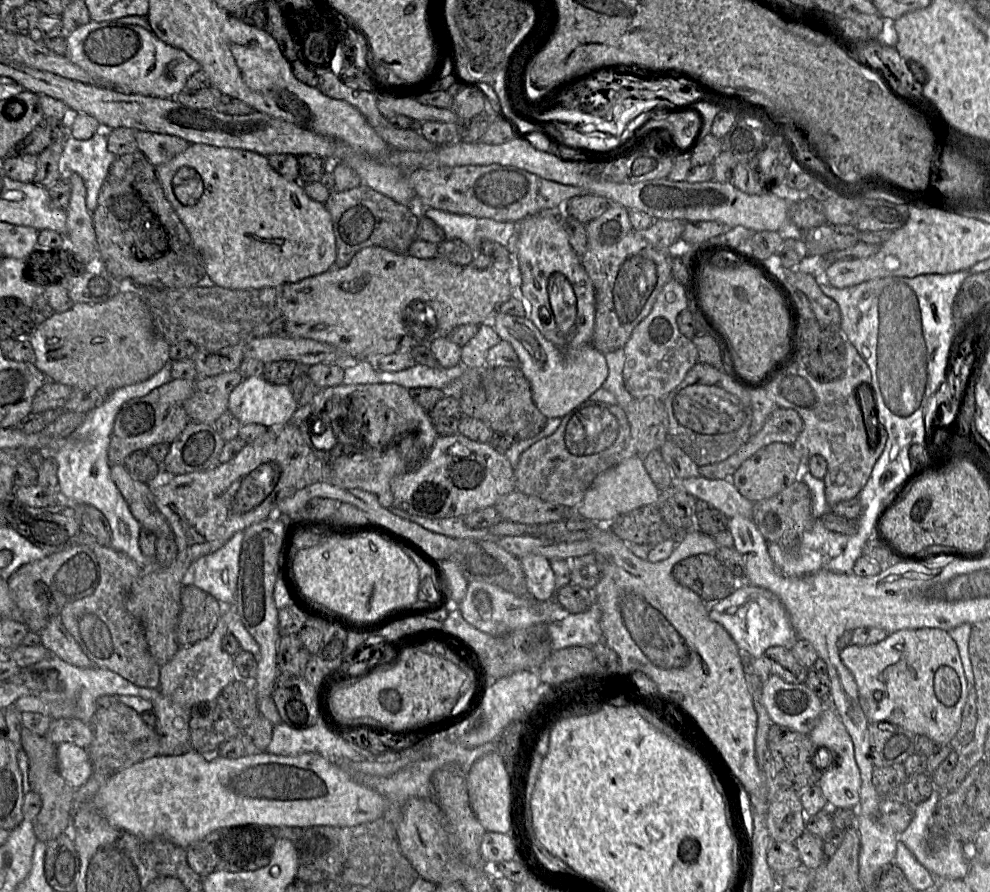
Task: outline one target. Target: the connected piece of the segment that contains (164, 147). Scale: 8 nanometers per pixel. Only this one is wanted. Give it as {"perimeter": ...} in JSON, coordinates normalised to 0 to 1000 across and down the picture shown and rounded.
{"perimeter":[[[137,147],[139,169],[157,187],[167,184],[186,170],[192,163],[188,157],[169,150]]]}

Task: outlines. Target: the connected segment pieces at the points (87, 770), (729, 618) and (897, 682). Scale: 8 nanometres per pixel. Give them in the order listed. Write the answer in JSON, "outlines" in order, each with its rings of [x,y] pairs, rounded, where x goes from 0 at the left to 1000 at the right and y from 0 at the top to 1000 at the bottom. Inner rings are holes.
{"outlines":[[[[63,832],[57,835],[57,849],[62,870],[75,885],[84,880],[94,867],[94,858],[86,839]]],[[[748,654],[735,669],[716,677],[716,693],[731,703],[747,730],[756,738],[767,738],[780,724],[798,724],[804,716],[797,691],[788,672],[779,663]]],[[[946,704],[912,705],[899,710],[885,722],[859,722],[848,729],[847,735],[865,763],[869,790],[878,809],[895,808],[925,824],[935,824],[945,834],[964,835],[978,780],[978,767],[967,722],[957,707]]]]}

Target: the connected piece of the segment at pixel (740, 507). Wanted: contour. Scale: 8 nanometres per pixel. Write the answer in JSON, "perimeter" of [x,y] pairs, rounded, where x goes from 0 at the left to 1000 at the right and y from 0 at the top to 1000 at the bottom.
{"perimeter":[[[704,534],[683,540],[687,540],[687,545],[695,553],[719,565],[734,580],[749,577],[760,581],[761,563],[749,556],[737,537]]]}

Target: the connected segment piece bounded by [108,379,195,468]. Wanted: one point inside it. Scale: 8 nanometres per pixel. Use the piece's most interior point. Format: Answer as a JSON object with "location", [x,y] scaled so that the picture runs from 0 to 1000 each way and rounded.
{"location":[161,467]}

